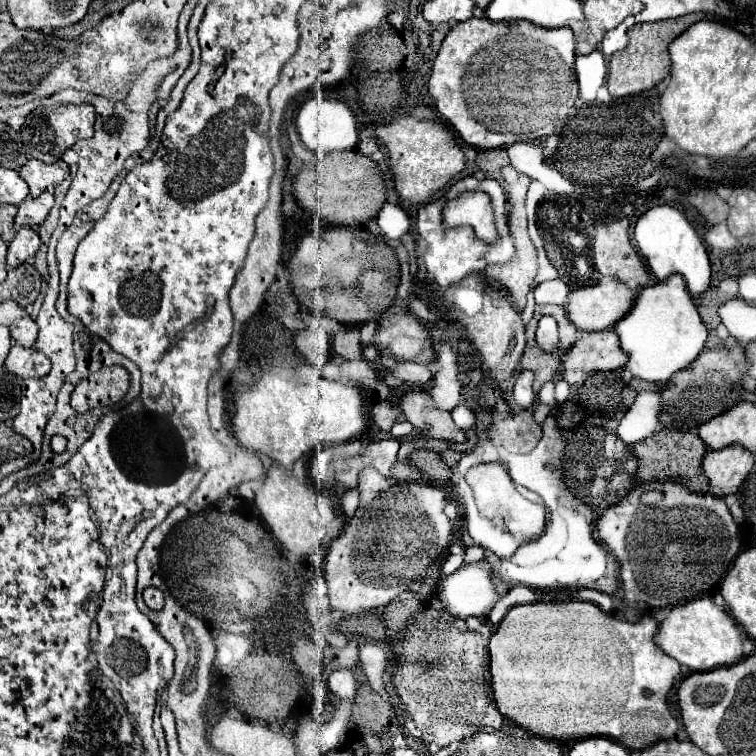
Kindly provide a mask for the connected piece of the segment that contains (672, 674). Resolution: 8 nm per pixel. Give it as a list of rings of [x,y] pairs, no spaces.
[[[569,601],[569,603],[529,603],[529,605],[519,605],[513,607],[505,619],[501,621],[501,625],[497,627],[497,631],[491,635],[489,641],[489,653],[491,653],[491,687],[493,687],[493,695],[495,695],[495,703],[497,709],[511,719],[513,723],[521,725],[523,729],[529,729],[531,733],[539,735],[539,737],[547,737],[547,739],[559,739],[559,741],[579,741],[579,739],[587,739],[587,737],[607,737],[613,739],[617,743],[621,743],[627,749],[645,749],[651,747],[659,741],[667,741],[673,739],[677,733],[677,721],[671,715],[669,707],[667,707],[667,693],[673,687],[673,683],[679,677],[679,663],[675,659],[671,659],[669,655],[665,655],[653,641],[653,635],[657,631],[657,621],[651,617],[643,617],[637,623],[629,623],[629,621],[621,621],[621,619],[613,619],[607,613],[603,613],[597,605],[587,603],[587,601]]]

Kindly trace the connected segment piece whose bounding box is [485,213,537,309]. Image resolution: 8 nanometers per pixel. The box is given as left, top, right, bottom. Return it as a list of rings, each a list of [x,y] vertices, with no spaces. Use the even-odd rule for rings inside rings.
[[[517,213],[511,215],[511,237],[515,243],[515,255],[503,265],[489,265],[485,269],[485,277],[507,287],[511,303],[515,303],[515,307],[521,309],[525,307],[525,297],[531,289],[537,271],[537,255],[527,235],[527,223],[515,215]]]

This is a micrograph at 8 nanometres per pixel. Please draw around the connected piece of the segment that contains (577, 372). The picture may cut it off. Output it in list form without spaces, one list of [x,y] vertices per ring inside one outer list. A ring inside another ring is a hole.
[[[613,329],[597,333],[581,333],[571,349],[561,357],[563,379],[581,387],[589,375],[601,371],[617,371],[627,363],[623,349],[619,347],[619,337]]]

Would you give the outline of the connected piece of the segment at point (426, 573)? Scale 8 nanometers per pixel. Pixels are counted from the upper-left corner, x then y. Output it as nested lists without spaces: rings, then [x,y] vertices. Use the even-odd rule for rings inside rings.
[[[367,467],[359,473],[359,493],[361,493],[361,503],[359,503],[359,509],[355,513],[355,517],[349,521],[347,529],[331,543],[331,551],[327,555],[327,563],[325,563],[325,579],[327,579],[327,587],[329,587],[329,601],[331,601],[331,607],[345,613],[345,615],[363,615],[367,611],[375,611],[379,607],[385,607],[387,603],[391,603],[397,595],[401,595],[405,591],[407,585],[415,585],[415,583],[423,583],[427,579],[435,579],[439,577],[441,573],[441,563],[443,563],[443,557],[445,557],[445,551],[449,547],[449,535],[451,535],[451,523],[447,519],[447,515],[443,513],[445,509],[445,495],[441,489],[437,487],[429,487],[429,485],[419,485],[419,483],[403,483],[393,479],[393,477],[383,477],[379,475],[379,471],[375,471],[373,467]]]

